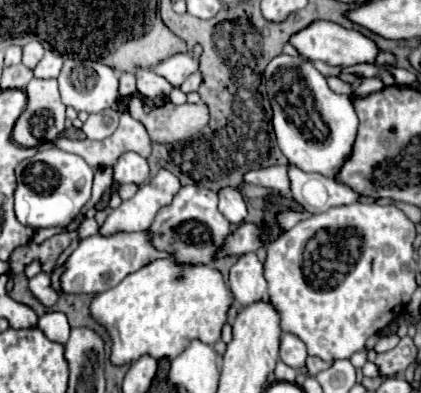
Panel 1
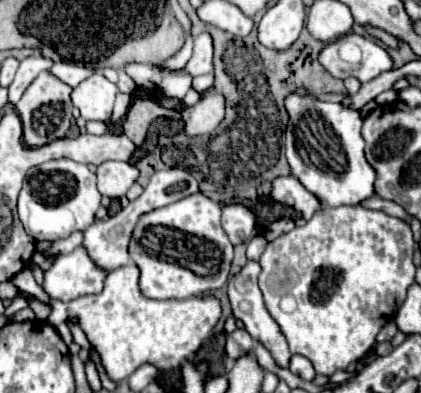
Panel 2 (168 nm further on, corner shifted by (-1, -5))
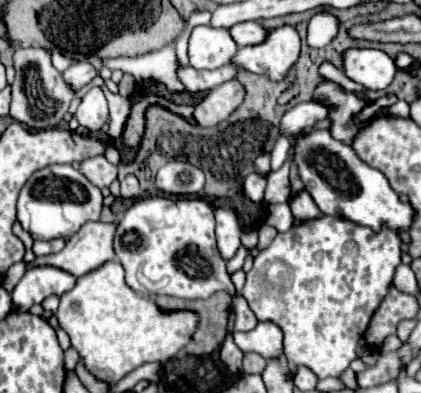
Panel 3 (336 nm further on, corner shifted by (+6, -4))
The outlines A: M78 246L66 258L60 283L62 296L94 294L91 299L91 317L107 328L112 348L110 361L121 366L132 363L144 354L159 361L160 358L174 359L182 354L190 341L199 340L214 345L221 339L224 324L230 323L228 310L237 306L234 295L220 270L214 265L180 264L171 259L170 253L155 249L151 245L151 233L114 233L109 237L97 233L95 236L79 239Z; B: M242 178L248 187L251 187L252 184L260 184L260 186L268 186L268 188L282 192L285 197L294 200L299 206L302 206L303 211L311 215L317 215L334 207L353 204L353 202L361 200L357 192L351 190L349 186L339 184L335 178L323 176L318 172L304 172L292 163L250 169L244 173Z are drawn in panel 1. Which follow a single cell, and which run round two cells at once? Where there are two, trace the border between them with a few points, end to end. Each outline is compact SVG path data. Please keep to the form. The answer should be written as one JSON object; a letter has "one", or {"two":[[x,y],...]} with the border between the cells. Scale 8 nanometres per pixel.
{"A":{"two":[[170,259],[155,259],[132,273],[128,273],[116,285],[94,295]]},"B":{"two":[[287,165],[288,181],[288,196]]}}

